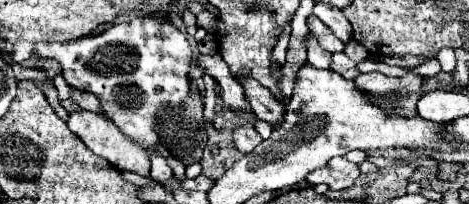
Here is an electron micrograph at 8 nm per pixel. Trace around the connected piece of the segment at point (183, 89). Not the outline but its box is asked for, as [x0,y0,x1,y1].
[33,16,191,186]

